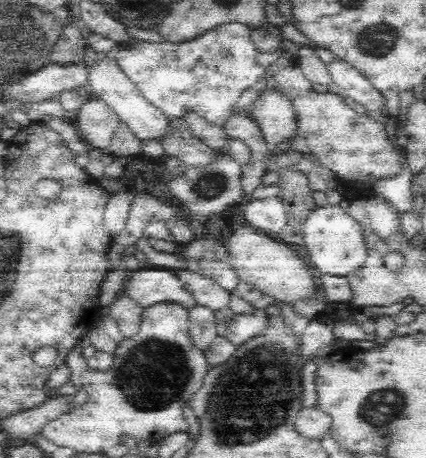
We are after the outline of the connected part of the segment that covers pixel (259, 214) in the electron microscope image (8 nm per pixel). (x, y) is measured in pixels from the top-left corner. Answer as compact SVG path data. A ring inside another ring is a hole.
M276 197L244 200L241 210L247 225L268 236L280 240L280 232L287 217L282 200Z

